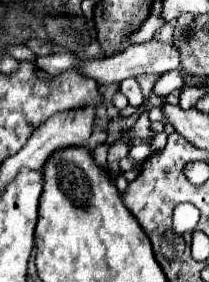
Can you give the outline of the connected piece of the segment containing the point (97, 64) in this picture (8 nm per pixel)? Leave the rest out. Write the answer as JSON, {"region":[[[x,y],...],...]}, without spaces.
{"region":[[[159,40],[129,46],[121,54],[81,64],[81,72],[95,78],[97,84],[119,84],[121,80],[131,76],[147,72],[165,74],[177,68],[181,68],[177,46],[173,42],[159,42]]]}

